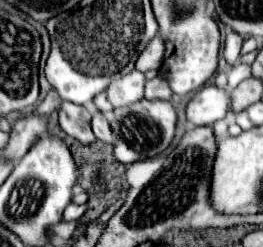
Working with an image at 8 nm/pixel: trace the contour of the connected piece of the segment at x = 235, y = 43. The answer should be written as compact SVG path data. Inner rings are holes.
M232 30L226 34L226 44L224 44L224 58L234 64L238 54L240 54L240 48L242 48L242 42L244 38L242 36L236 36Z

